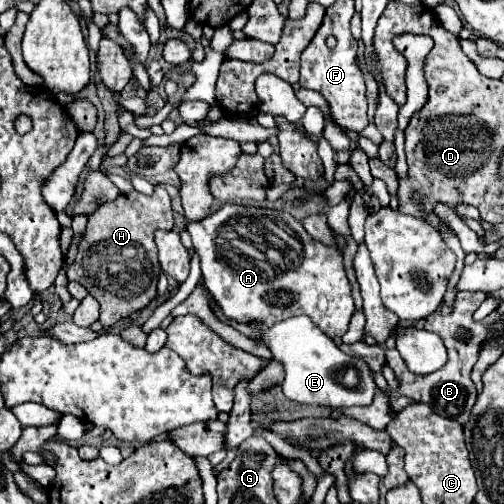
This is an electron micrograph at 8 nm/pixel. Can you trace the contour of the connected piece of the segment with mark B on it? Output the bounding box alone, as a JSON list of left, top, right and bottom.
[385,292,490,424]

